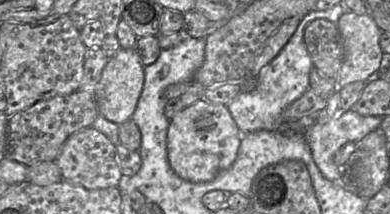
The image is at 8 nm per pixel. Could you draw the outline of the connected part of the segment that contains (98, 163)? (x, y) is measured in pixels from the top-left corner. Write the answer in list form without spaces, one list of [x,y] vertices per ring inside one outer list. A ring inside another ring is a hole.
[[[92,127],[72,133],[64,142],[55,163],[60,168],[64,181],[89,190],[118,187],[124,178],[116,146],[107,136]]]

